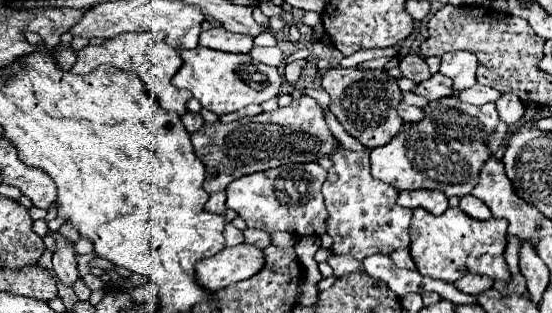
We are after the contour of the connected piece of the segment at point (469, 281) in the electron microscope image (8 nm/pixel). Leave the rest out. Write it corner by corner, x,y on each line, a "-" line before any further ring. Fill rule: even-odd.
465,275
463,279
459,279
459,283
455,283
457,289
461,289
463,293
469,293
469,295
477,295
481,291
487,291
493,287
493,281
483,277
483,275

